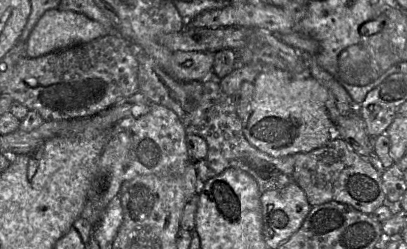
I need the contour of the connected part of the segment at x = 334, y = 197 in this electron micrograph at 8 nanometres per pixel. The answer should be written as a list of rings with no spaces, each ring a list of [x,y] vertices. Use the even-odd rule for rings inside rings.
[[[334,137],[320,148],[308,153],[297,153],[293,157],[294,181],[304,190],[312,207],[335,201],[371,215],[388,199],[383,189],[382,169],[373,160],[356,153],[342,138]]]

